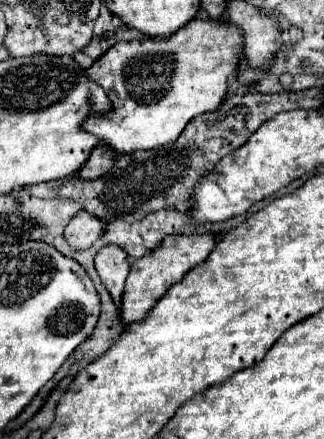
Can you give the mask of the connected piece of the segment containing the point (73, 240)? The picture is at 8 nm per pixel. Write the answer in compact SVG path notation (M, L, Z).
M82 209L68 223L68 227L66 227L66 241L74 249L82 251L82 249L88 249L96 239L100 239L104 231L106 231L106 223L100 221L96 215L92 215L92 213Z

